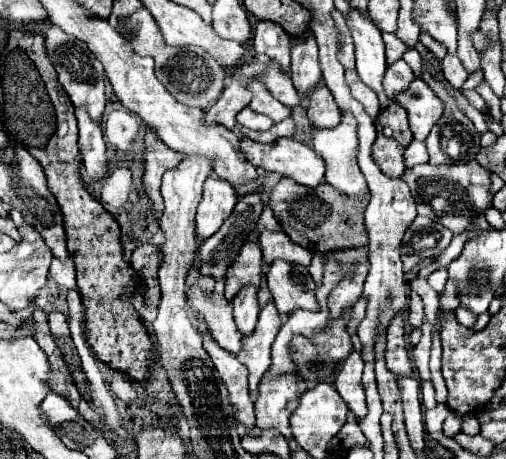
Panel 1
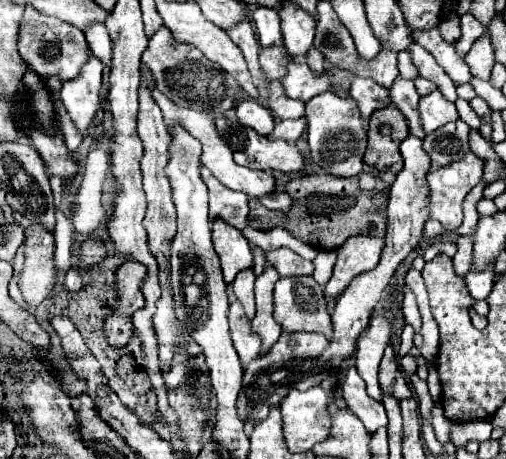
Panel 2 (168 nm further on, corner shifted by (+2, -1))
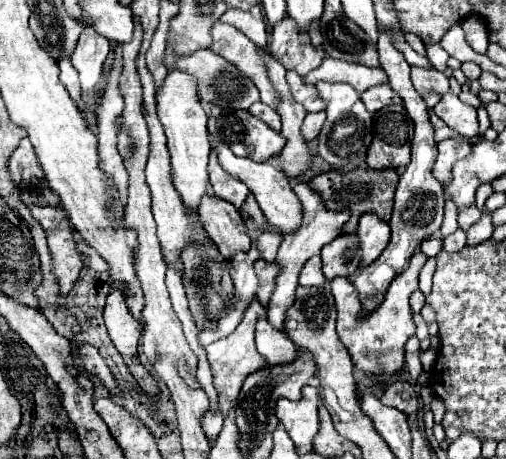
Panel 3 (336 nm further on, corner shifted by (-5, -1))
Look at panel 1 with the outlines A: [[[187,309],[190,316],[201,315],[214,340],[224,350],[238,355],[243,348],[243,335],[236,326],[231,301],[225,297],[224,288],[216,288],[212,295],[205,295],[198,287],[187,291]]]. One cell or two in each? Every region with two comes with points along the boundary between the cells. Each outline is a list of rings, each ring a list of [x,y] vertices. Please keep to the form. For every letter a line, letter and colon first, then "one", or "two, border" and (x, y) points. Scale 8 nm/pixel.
A: one

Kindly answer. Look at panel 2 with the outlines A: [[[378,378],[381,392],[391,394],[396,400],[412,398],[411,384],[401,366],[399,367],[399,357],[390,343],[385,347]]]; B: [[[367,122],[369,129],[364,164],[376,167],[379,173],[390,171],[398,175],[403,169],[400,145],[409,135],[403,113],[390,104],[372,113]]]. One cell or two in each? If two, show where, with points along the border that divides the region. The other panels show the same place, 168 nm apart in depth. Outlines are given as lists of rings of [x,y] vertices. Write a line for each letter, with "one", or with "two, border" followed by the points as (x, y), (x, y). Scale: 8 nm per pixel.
A: one
B: one

